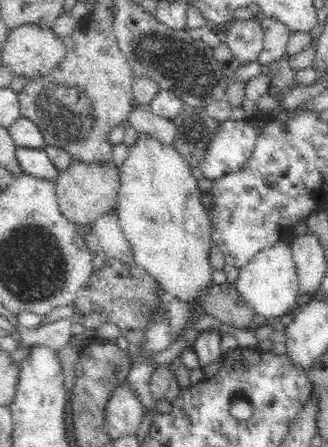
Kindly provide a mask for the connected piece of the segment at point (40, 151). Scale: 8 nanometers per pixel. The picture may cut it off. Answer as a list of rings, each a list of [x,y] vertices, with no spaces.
[[[17,146],[16,157],[25,174],[43,178],[48,182],[56,182],[59,170],[48,157],[45,148],[24,148]]]

